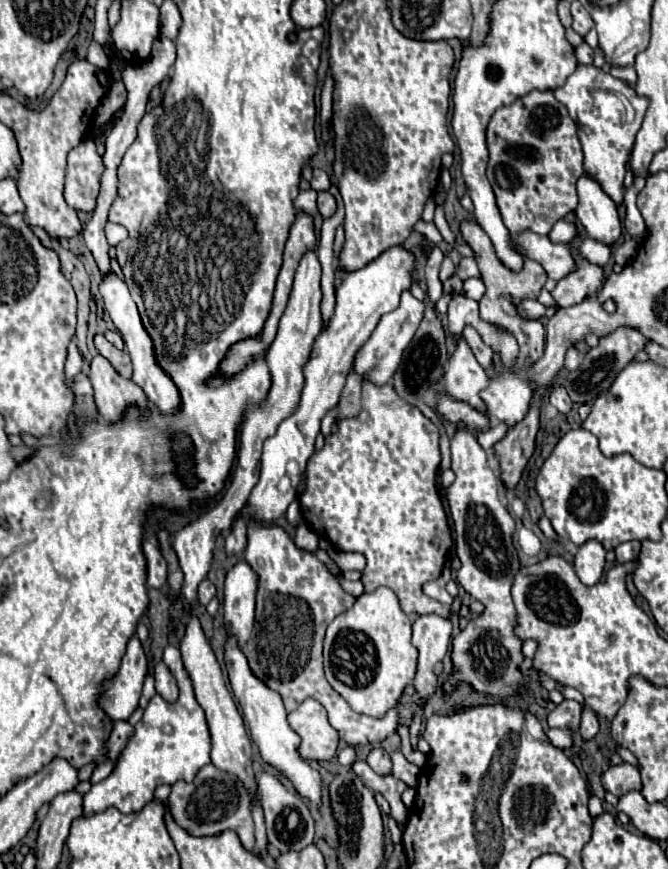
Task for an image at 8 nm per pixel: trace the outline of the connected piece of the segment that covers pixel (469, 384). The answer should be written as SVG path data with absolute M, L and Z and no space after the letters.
M461 337L447 363L443 381L445 381L445 391L451 397L459 401L467 401L475 409L485 409L479 391L483 391L491 379L487 377L485 369L475 361L471 347Z

